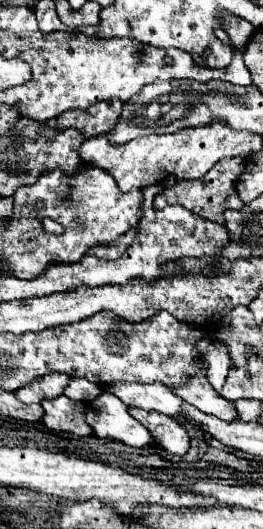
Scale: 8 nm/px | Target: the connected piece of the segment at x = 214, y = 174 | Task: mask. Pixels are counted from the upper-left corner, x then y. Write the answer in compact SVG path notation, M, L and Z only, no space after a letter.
M235 157L231 161L219 161L205 173L205 177L191 179L191 181L179 181L175 187L161 191L155 197L155 209L163 209L167 205L181 205L181 207L185 207L185 209L209 219L209 221L215 221L215 223L223 225L223 221L225 221L223 211L225 209L241 209L245 205L239 199L237 189L235 189L237 179L239 179L241 173L243 173L243 159Z

